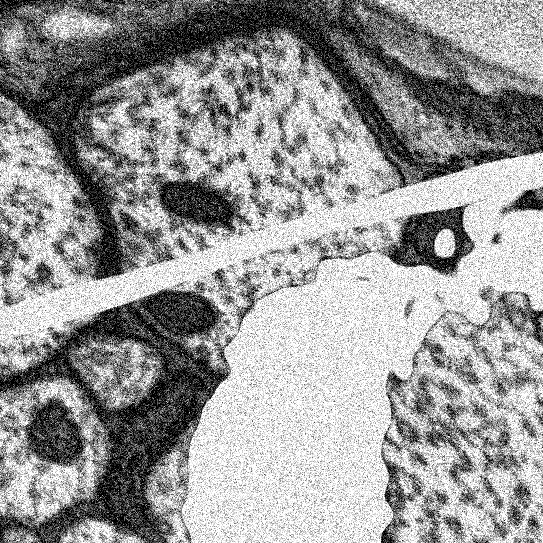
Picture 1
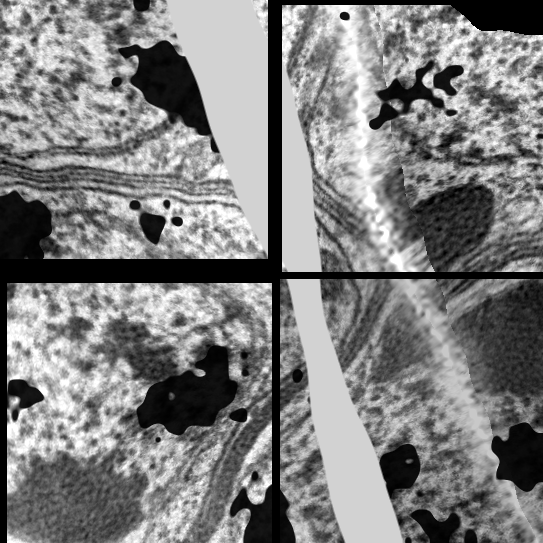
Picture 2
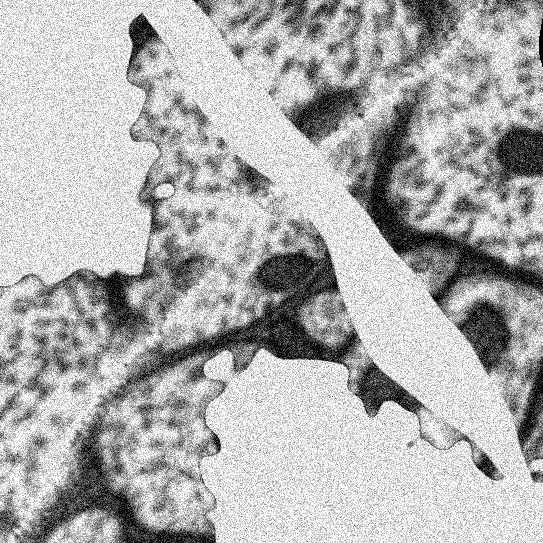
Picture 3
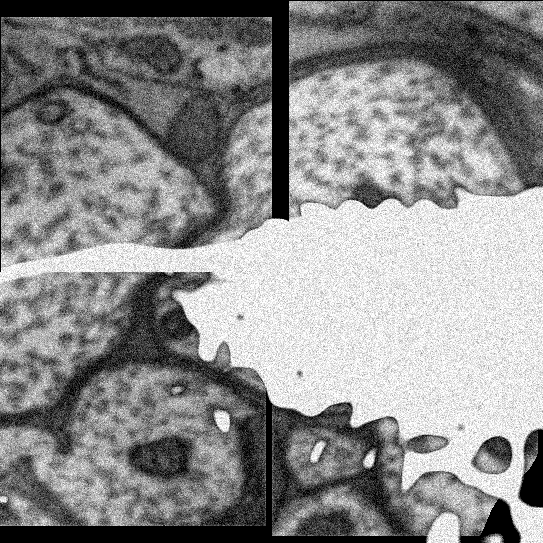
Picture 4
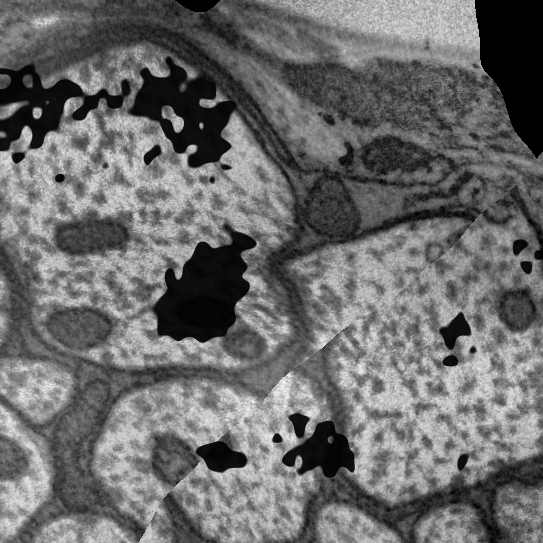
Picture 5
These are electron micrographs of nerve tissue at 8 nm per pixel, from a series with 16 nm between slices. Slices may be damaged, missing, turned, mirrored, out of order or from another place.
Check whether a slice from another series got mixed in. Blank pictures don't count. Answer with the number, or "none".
2

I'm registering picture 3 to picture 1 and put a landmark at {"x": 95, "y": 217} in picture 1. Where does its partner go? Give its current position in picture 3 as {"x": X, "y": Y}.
{"x": 392, "y": 173}

